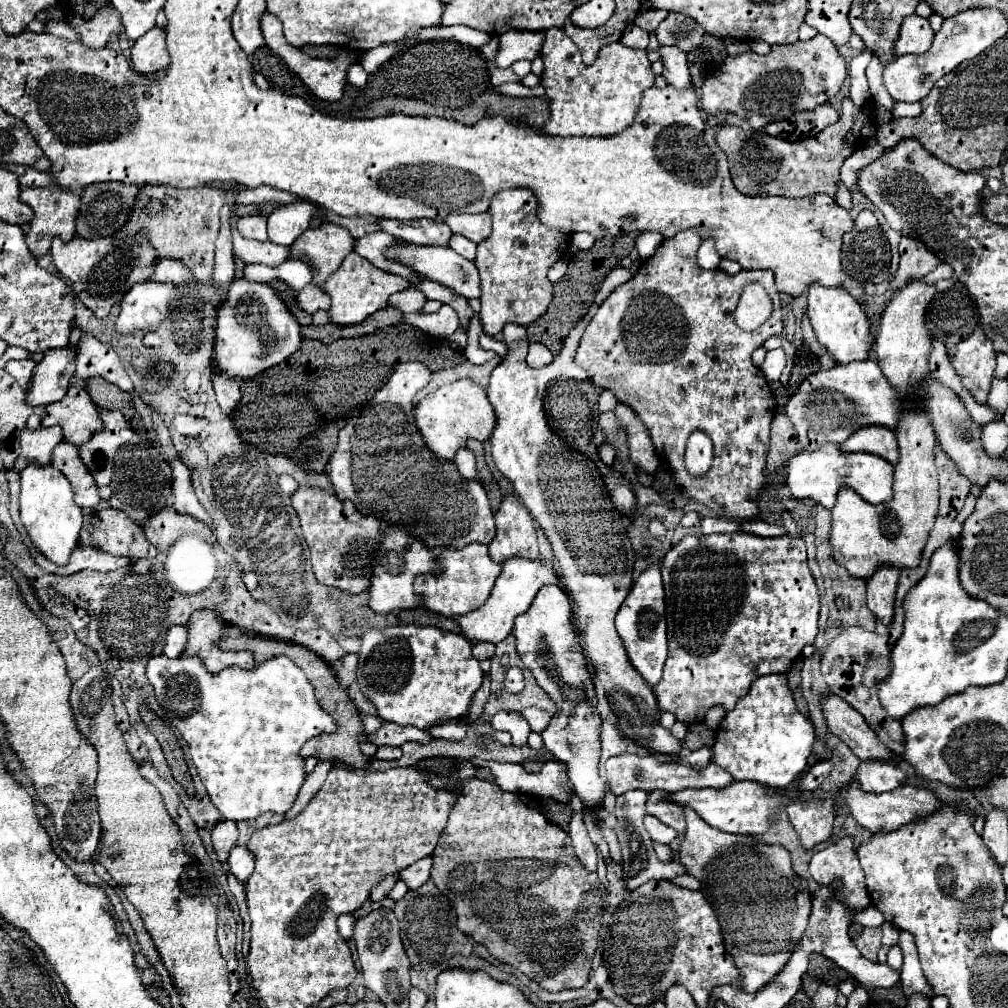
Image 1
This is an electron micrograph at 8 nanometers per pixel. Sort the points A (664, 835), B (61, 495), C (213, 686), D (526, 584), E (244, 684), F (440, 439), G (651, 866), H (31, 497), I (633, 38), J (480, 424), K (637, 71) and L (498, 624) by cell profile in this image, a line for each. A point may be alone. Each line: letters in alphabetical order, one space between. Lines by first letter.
A
B H
C E
D L
F J
G
I
K

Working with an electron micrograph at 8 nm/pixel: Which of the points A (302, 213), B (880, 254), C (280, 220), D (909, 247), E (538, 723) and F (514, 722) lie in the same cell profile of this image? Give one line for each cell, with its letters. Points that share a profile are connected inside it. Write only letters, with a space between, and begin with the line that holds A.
A C
B
D
E
F

